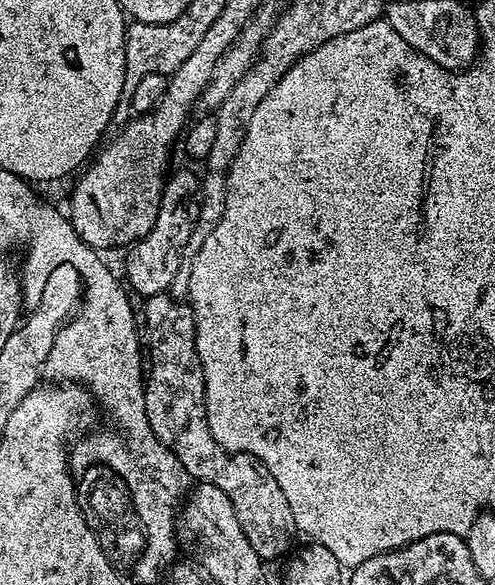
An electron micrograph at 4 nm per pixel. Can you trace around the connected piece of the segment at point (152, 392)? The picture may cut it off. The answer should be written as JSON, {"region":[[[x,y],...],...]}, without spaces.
{"region":[[[162,292],[143,301],[141,324],[145,329],[145,352],[149,357],[143,393],[149,426],[155,437],[177,454],[177,462],[185,466],[192,481],[217,486],[217,490],[223,491],[225,498],[233,502],[237,522],[241,522],[241,530],[245,530],[249,546],[257,550],[263,561],[286,557],[297,537],[293,510],[289,510],[289,502],[281,486],[277,486],[277,478],[273,478],[260,460],[244,452],[226,452],[217,438],[213,438],[211,425],[207,422],[201,358],[197,358],[195,315],[190,303],[180,300]]]}

